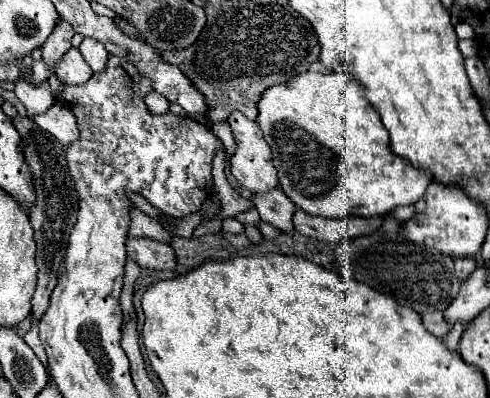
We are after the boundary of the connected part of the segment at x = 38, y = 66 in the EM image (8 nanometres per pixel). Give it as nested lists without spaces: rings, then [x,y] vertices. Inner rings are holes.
[[[35,60],[32,64],[33,83],[41,85],[51,76],[51,72],[42,60]]]

